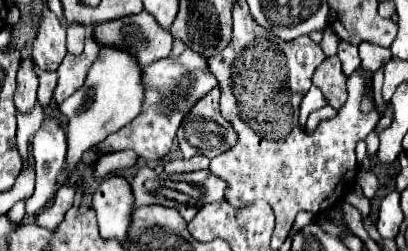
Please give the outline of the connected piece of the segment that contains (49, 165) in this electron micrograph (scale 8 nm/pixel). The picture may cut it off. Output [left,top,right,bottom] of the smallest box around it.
[27,119,67,213]

